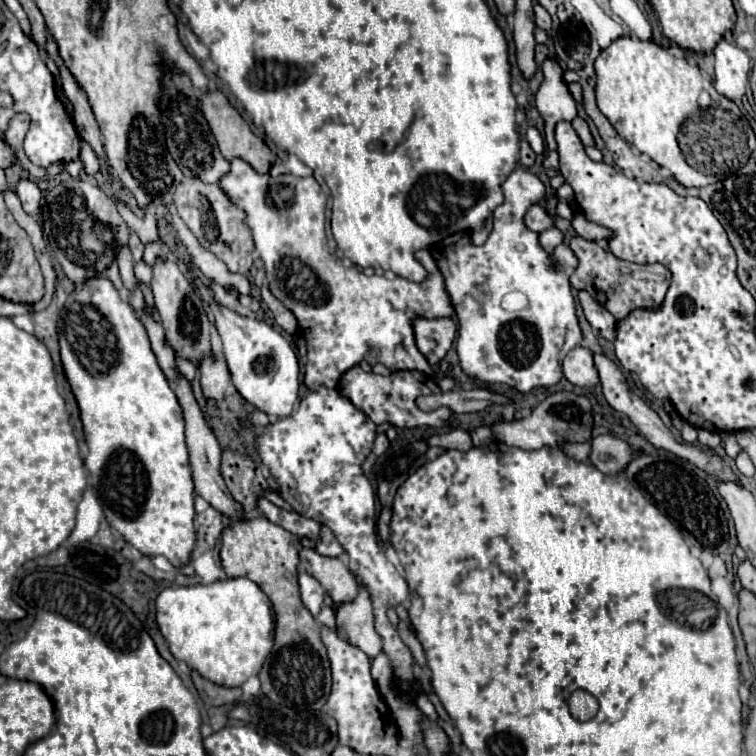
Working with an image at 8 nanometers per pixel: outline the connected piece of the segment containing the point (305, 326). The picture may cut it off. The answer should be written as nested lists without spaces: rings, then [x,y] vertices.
[[[240,158],[230,160],[230,170],[218,180],[222,192],[246,214],[246,226],[264,262],[270,292],[298,320],[308,348],[304,384],[310,390],[318,390],[320,386],[336,388],[340,376],[360,360],[366,360],[370,366],[384,364],[392,372],[418,370],[432,376],[434,370],[416,348],[412,322],[418,316],[440,318],[452,316],[454,312],[432,254],[428,250],[418,250],[420,264],[428,272],[426,280],[420,284],[398,276],[394,280],[384,275],[367,276],[357,266],[344,268],[342,260],[330,250],[324,234],[328,196],[312,176],[296,178],[294,190],[290,182],[292,176],[286,176],[284,192],[278,198],[286,202],[276,204],[276,200],[268,198],[272,186],[270,174],[254,172],[254,168]]]

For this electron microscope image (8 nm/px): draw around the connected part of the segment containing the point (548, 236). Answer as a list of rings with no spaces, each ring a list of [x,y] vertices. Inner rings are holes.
[[[554,226],[540,234],[540,244],[542,244],[542,248],[546,248],[546,252],[552,252],[560,242],[562,242],[562,234]]]

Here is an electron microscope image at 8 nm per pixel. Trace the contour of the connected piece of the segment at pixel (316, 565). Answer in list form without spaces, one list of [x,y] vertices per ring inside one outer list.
[[[314,548],[300,550],[300,568],[312,574],[332,596],[336,604],[354,600],[358,594],[358,582],[350,568],[342,564],[340,558],[318,556]]]

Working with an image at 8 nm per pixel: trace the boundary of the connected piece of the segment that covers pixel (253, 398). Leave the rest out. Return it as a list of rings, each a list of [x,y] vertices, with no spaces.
[[[220,304],[212,306],[216,318],[216,330],[224,344],[224,356],[230,368],[232,382],[240,396],[254,408],[266,412],[268,416],[286,418],[292,414],[294,402],[298,400],[298,360],[286,338],[264,322],[240,316]]]

